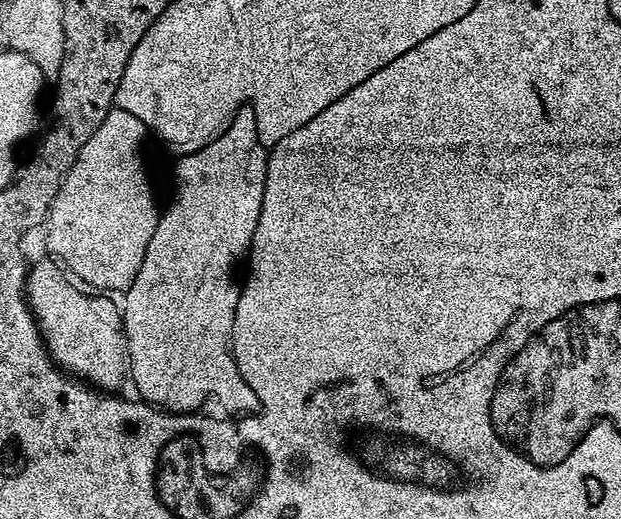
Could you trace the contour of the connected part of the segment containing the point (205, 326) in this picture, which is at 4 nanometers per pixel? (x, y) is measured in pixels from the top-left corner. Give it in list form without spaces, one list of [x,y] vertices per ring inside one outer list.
[[[247,104],[241,106],[234,113],[234,118],[228,124],[228,128],[217,138],[212,140],[212,144],[208,144],[204,148],[200,148],[191,154],[181,155],[177,159],[178,162],[174,166],[174,194],[175,198],[171,200],[170,207],[161,211],[158,223],[156,224],[156,232],[152,232],[152,240],[148,240],[148,252],[144,252],[143,263],[140,264],[140,270],[133,279],[131,285],[125,291],[126,303],[123,301],[120,306],[122,315],[122,329],[126,334],[126,353],[128,355],[128,374],[134,378],[134,386],[138,389],[137,394],[143,401],[151,405],[169,410],[173,413],[189,413],[200,410],[203,402],[209,398],[219,398],[222,405],[226,406],[227,415],[230,416],[246,416],[242,414],[250,414],[254,409],[259,409],[258,397],[256,392],[252,392],[244,380],[244,376],[240,374],[237,368],[237,362],[234,360],[234,352],[232,349],[232,339],[234,336],[234,313],[236,312],[236,304],[240,293],[239,283],[234,283],[234,265],[238,261],[243,261],[244,255],[249,251],[254,233],[256,232],[256,224],[260,220],[260,208],[262,207],[262,197],[266,191],[266,159],[268,157],[267,147],[262,146],[257,138],[256,116],[253,114],[253,108]]]

